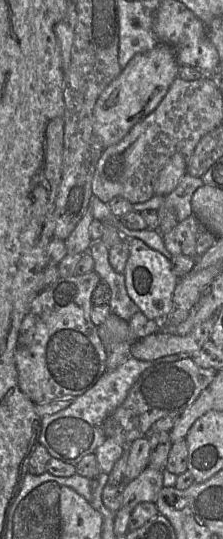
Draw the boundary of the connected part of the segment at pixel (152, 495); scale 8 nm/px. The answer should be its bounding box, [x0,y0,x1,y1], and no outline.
[122,467,163,512]

